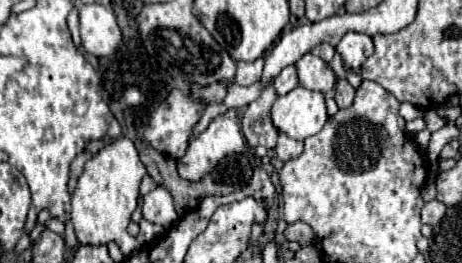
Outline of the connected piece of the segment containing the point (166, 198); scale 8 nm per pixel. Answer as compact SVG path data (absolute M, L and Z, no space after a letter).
M157 187L153 191L149 191L143 197L143 217L151 223L157 223L165 229L171 229L171 225L175 225L175 221L179 221L179 215L173 207L173 197L165 187Z

